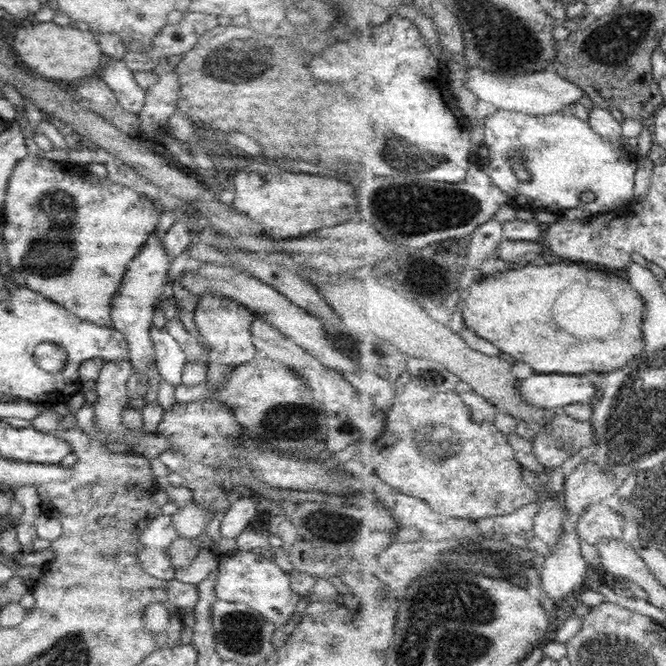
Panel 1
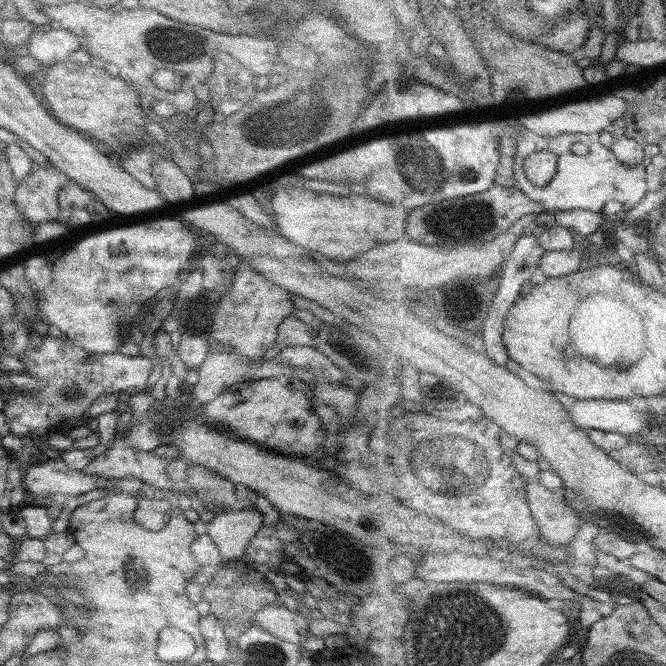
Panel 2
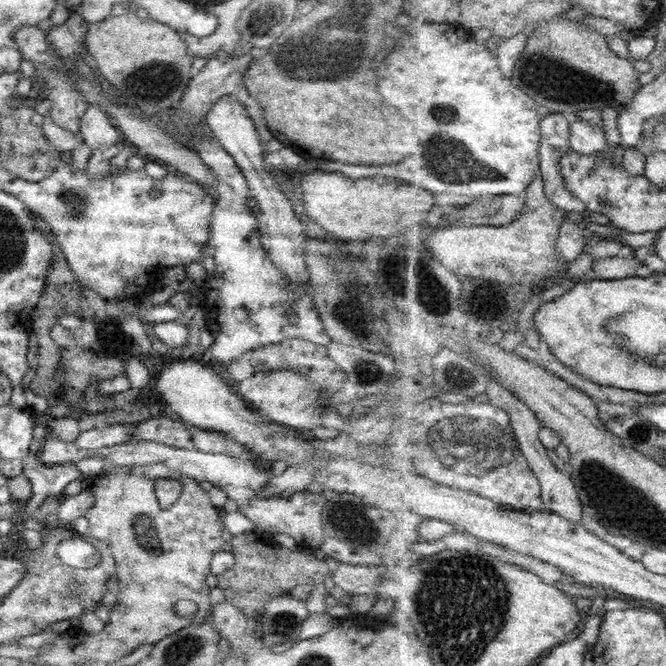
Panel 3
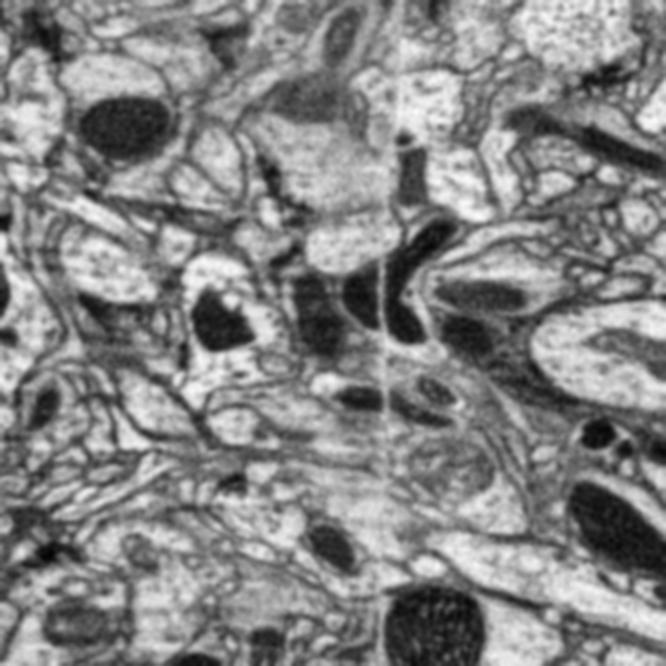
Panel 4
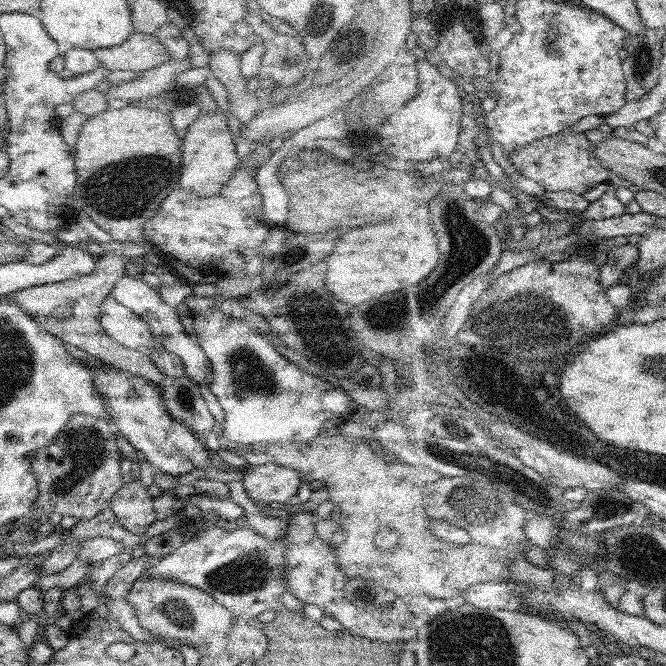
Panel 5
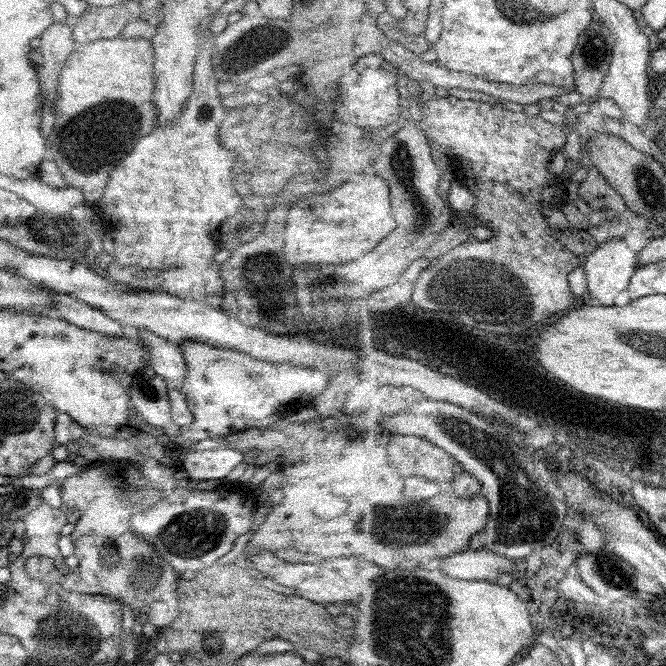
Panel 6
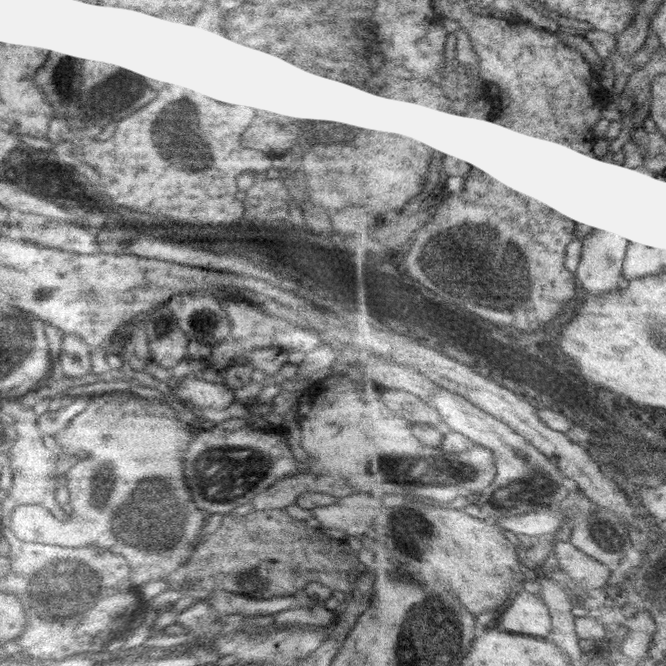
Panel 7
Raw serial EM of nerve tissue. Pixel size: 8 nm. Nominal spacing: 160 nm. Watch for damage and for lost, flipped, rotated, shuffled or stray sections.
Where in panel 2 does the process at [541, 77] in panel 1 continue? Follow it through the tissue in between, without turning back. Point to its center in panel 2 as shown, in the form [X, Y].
[592, 118]

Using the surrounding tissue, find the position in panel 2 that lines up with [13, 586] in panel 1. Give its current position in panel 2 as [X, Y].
[39, 607]

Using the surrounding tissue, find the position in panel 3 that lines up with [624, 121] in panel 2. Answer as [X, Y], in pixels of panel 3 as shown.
[656, 121]

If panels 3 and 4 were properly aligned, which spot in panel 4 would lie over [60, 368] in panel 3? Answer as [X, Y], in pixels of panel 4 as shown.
[48, 417]

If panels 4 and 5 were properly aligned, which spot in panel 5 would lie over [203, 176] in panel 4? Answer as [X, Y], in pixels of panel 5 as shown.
[198, 221]

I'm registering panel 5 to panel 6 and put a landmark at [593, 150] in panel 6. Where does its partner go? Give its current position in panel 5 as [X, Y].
[638, 170]

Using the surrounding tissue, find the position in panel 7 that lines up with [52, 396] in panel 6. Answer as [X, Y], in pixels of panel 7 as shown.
[54, 326]

